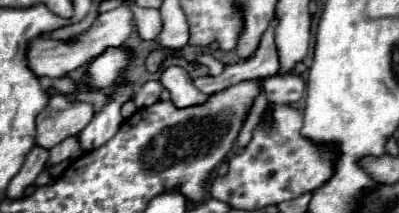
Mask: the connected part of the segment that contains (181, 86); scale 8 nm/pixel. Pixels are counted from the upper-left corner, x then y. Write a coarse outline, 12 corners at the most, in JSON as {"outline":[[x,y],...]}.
{"outline":[[167,66],[161,84],[179,108],[201,104],[207,96],[193,86],[181,66]]}

